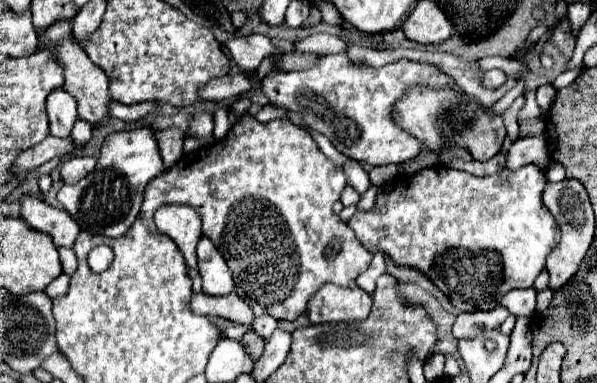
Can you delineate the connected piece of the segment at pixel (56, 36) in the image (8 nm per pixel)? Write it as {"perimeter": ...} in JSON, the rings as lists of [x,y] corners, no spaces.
{"perimeter":[[[63,19],[59,23],[49,25],[49,29],[45,29],[43,35],[39,37],[39,49],[47,49],[55,55],[55,59],[59,61],[59,65],[63,65],[63,73],[65,73],[65,89],[67,93],[71,93],[77,101],[77,109],[79,109],[79,119],[85,119],[89,123],[99,123],[105,115],[107,115],[107,103],[111,101],[109,93],[107,93],[107,75],[103,73],[103,69],[99,69],[95,63],[91,63],[91,59],[87,57],[87,53],[83,51],[83,47],[77,43],[77,39],[71,33],[71,21]]]}

